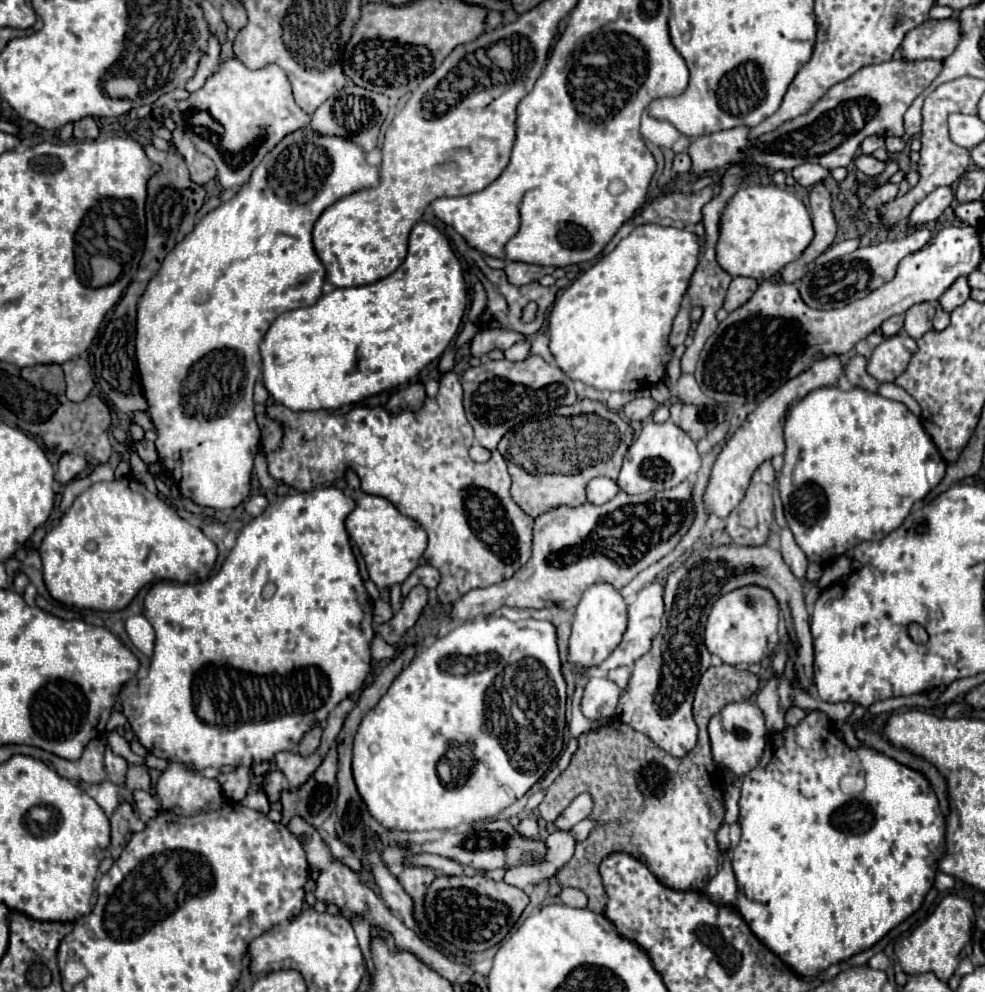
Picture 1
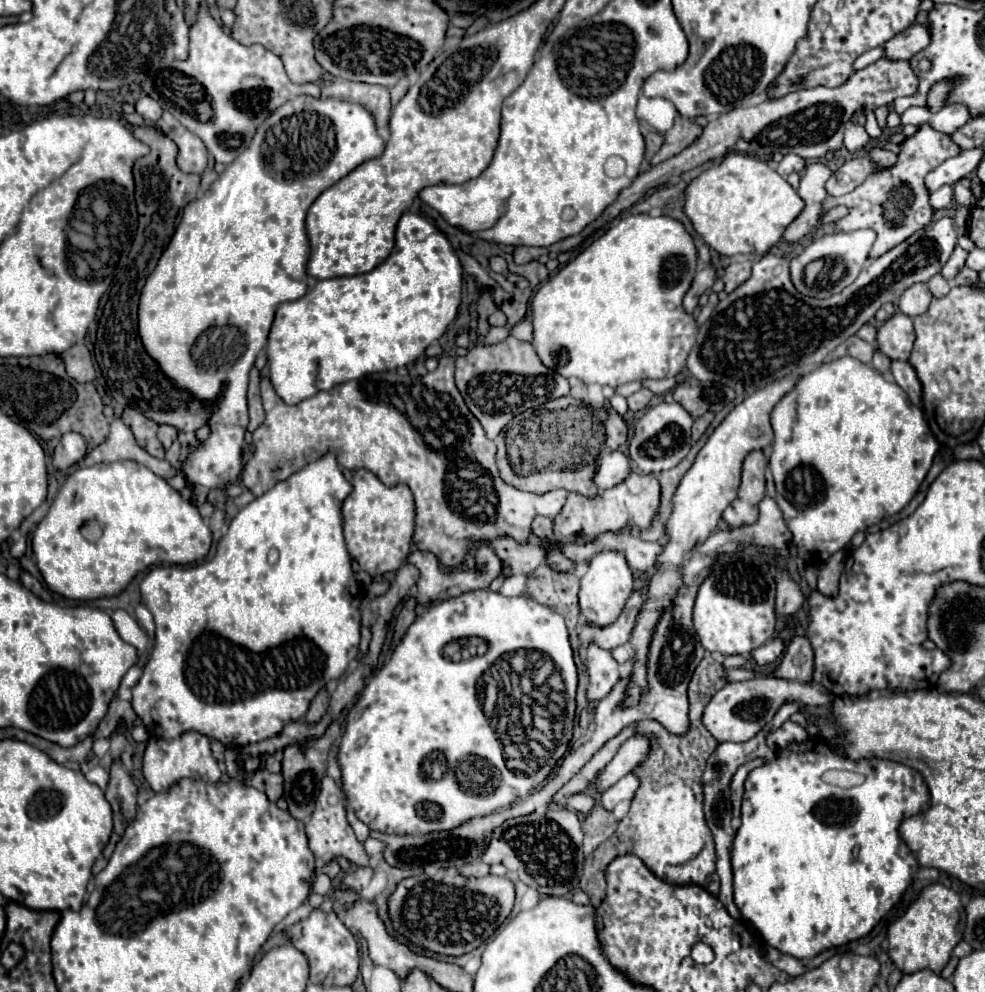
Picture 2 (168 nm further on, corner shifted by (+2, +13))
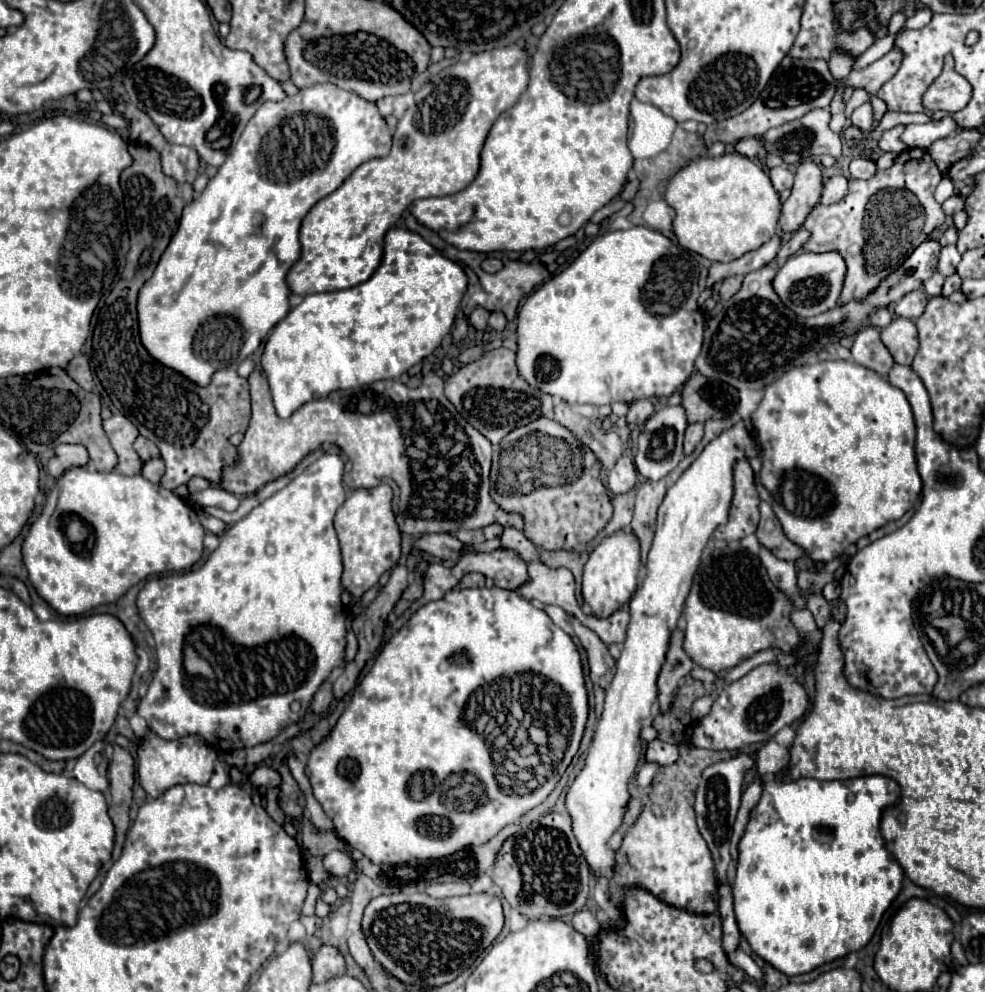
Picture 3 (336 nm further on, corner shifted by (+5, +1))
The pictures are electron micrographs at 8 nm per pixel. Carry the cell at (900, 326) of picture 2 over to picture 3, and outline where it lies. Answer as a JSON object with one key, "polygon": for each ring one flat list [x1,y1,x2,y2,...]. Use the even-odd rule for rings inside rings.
{"polygon":[[901,316,893,318,893,322,881,330,881,340,889,348,897,364,909,366,919,350,915,322,905,320]]}

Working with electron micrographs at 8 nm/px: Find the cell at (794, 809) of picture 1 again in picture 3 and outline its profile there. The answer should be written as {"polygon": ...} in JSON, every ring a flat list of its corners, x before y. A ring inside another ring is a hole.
{"polygon":[[861,776,833,782,813,778,801,778,789,784,779,780,765,782,761,800,753,808,739,842,737,876,731,884,739,930,755,954,775,970,797,976,843,958,871,940,883,912,901,890,901,866,885,848,879,832,883,808,899,800,901,788,887,776]]}

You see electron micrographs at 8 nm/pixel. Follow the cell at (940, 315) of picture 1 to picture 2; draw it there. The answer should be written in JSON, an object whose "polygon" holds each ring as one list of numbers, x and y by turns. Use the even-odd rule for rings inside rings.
{"polygon":[[936,274,934,278,928,280,928,288,934,298,944,298,950,292,950,282,946,282,940,274]]}

